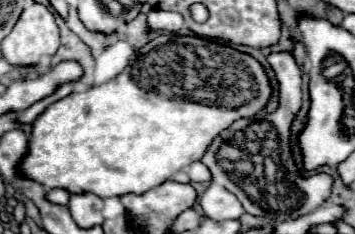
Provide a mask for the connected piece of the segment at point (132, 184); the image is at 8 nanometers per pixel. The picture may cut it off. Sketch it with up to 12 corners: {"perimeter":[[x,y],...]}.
{"perimeter":[[161,33],[33,123],[47,189],[141,195],[273,93],[255,57]]}

